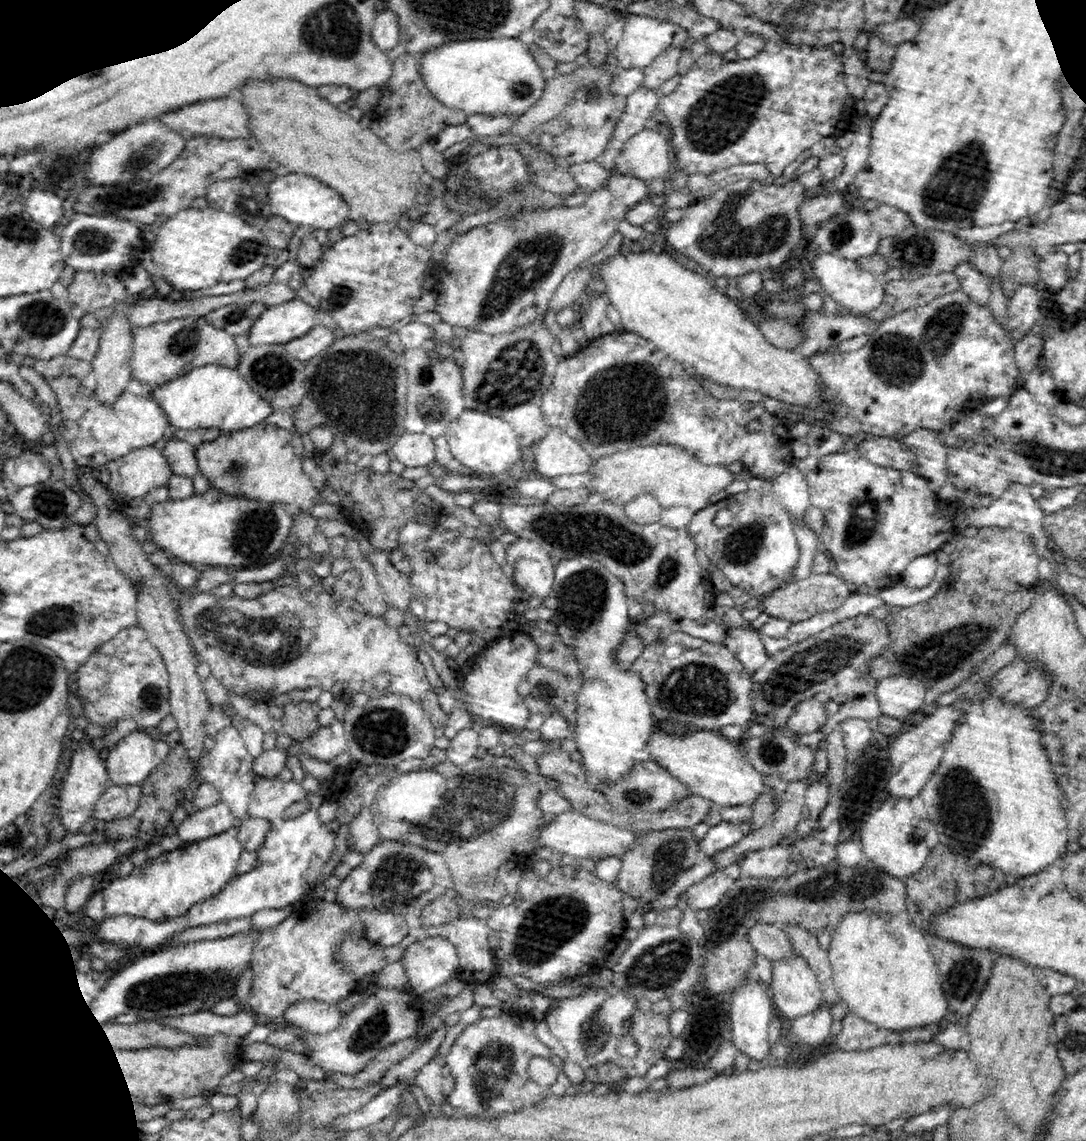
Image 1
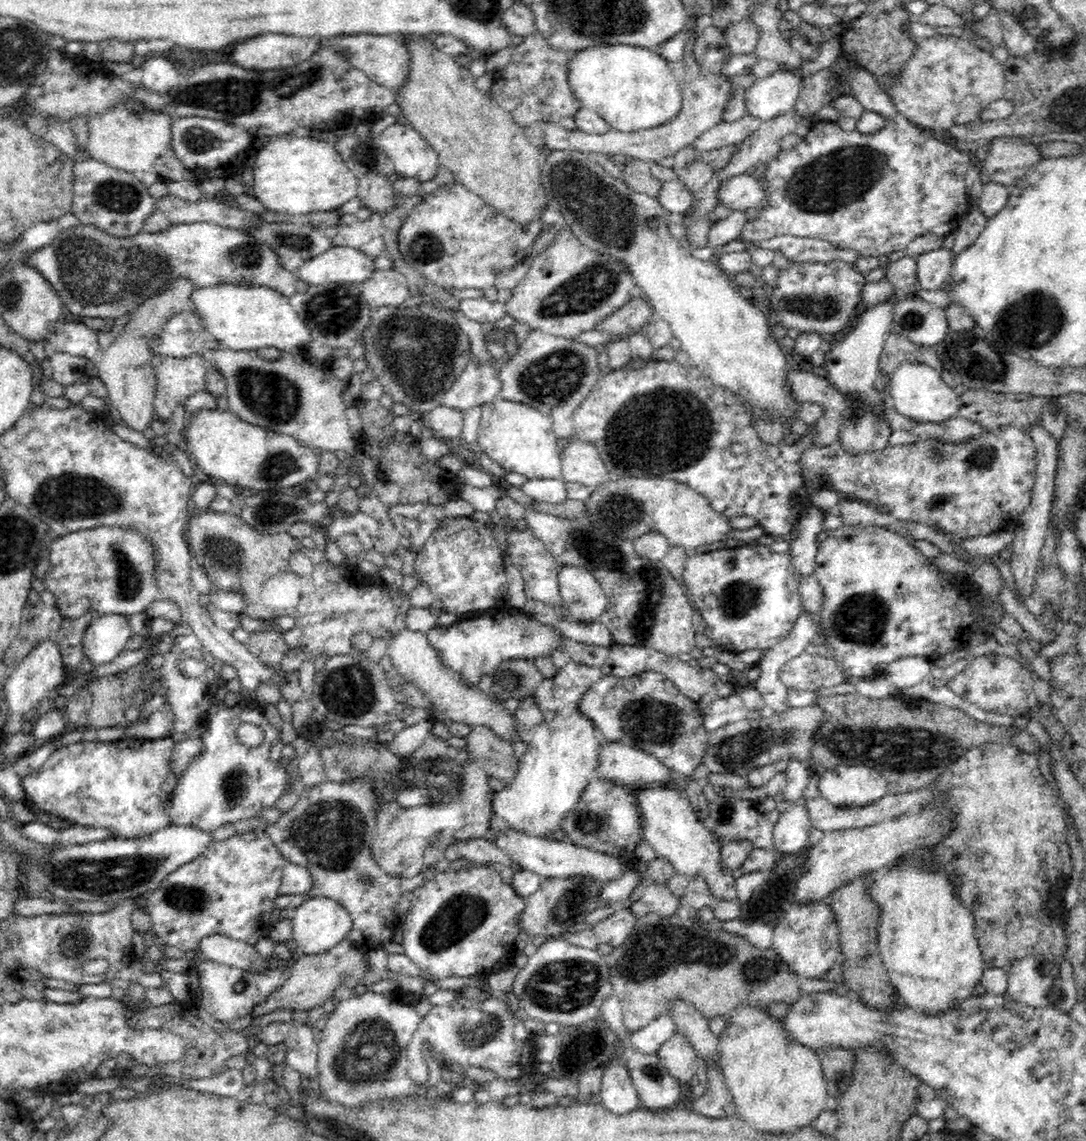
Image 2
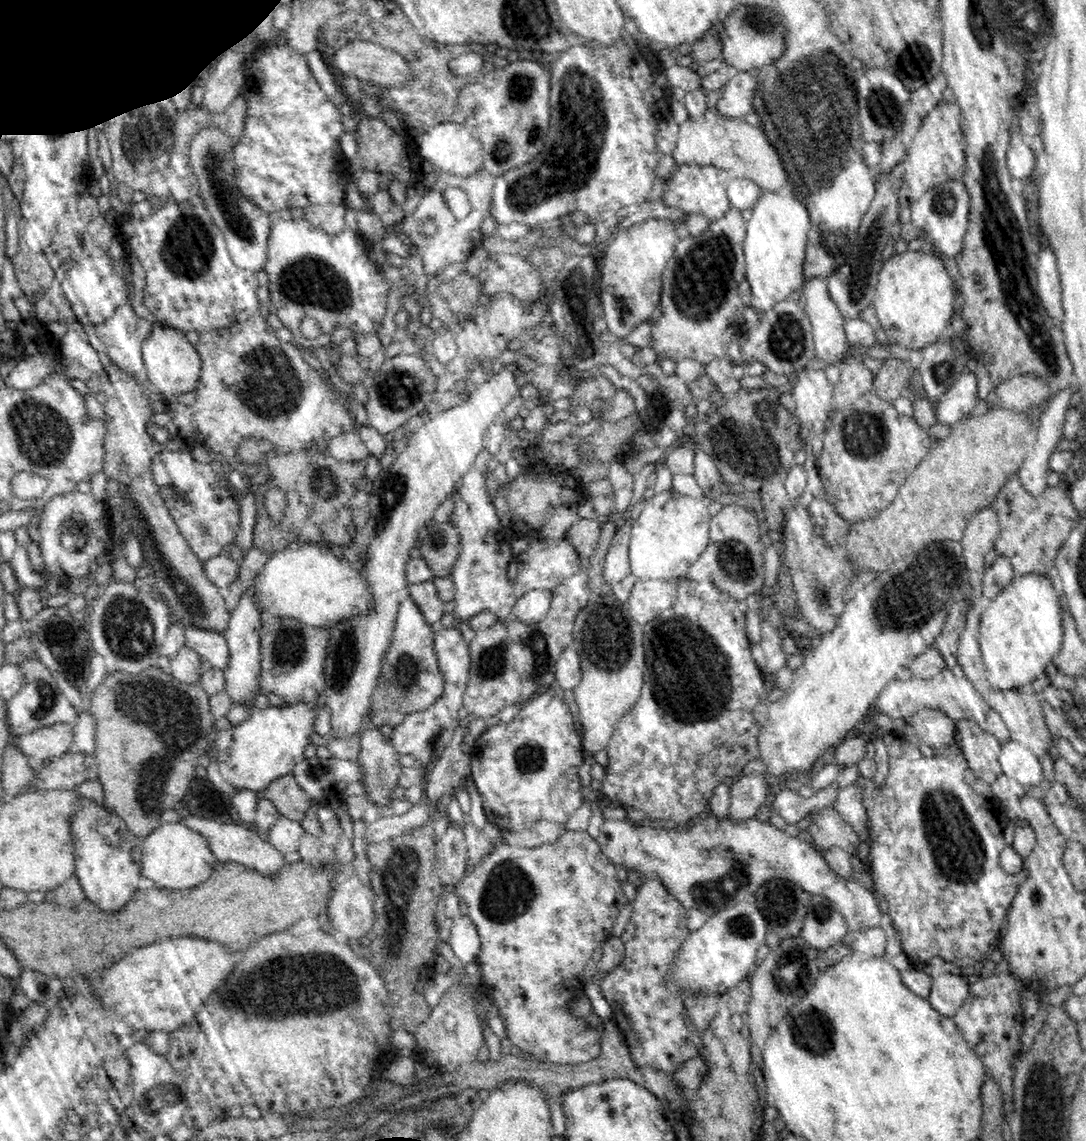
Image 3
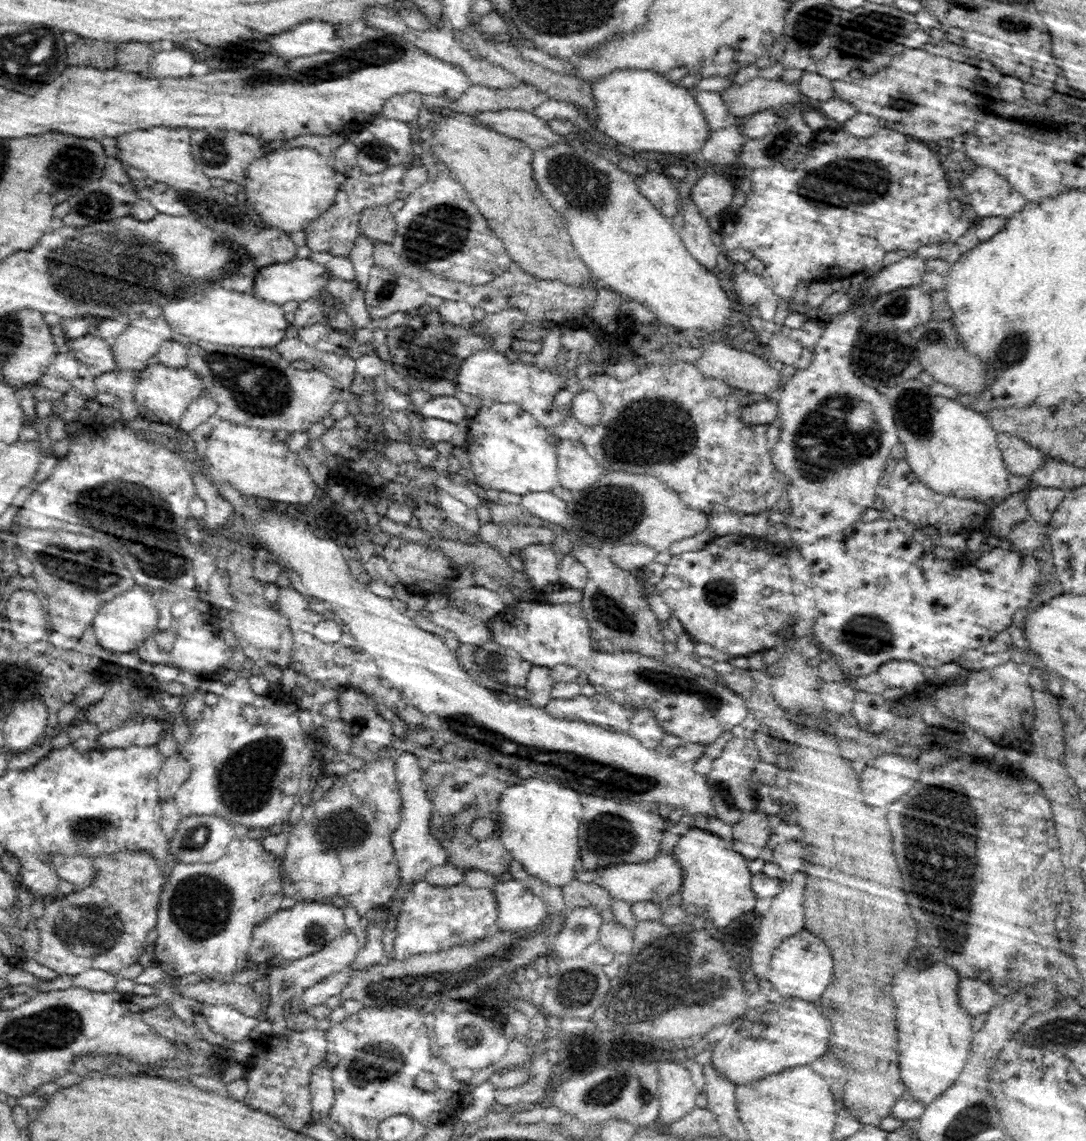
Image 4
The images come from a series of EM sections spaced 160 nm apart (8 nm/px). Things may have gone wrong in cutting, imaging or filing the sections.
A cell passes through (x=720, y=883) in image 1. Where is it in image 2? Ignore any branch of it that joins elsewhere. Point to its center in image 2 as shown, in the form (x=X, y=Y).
(x=615, y=931)

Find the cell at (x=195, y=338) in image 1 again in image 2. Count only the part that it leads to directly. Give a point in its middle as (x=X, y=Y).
(x=97, y=275)

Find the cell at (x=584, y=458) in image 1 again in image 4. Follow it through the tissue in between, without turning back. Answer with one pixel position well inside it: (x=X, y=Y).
(x=577, y=469)

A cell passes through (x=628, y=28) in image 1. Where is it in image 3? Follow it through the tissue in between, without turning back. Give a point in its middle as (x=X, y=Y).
(x=1016, y=762)

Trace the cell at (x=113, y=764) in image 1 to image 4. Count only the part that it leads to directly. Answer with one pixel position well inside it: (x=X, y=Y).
(x=122, y=626)

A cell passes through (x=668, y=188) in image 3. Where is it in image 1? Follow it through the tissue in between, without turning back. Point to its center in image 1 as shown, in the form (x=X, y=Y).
(x=130, y=480)

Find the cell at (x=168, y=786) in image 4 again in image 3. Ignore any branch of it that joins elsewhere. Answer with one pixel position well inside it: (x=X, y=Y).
(x=327, y=218)

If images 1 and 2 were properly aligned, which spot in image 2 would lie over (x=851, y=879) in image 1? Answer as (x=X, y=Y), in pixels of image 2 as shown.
(x=759, y=949)

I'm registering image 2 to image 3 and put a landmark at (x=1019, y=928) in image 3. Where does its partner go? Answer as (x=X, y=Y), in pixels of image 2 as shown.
(x=932, y=120)

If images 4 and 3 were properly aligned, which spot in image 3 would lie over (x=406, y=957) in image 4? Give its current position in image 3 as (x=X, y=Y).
(x=148, y=461)

